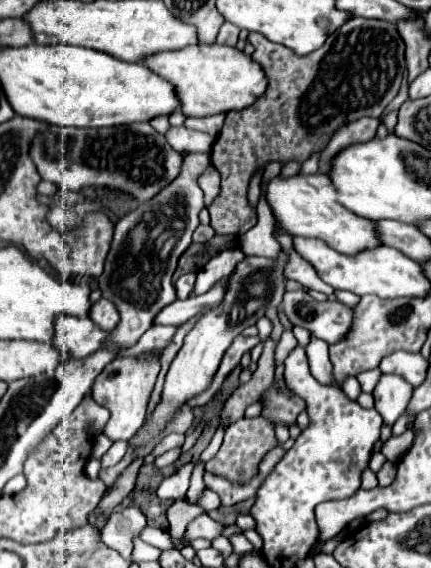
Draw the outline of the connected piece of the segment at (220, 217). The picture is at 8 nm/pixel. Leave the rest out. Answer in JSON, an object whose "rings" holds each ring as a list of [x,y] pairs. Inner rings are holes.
{"rings":[[[353,17],[353,21],[347,21],[339,31],[329,35],[323,47],[305,57],[291,53],[291,49],[283,45],[267,41],[261,33],[249,33],[247,41],[255,47],[251,57],[267,73],[269,87],[251,109],[243,109],[243,113],[227,113],[225,127],[213,143],[211,163],[221,173],[221,191],[207,209],[211,213],[211,227],[219,235],[243,235],[257,223],[257,209],[249,205],[247,191],[249,181],[259,167],[267,167],[273,161],[281,165],[289,161],[305,163],[313,153],[323,151],[335,131],[345,123],[357,121],[361,117],[381,117],[385,107],[397,95],[405,71],[405,45],[397,33],[397,27],[375,19]]]}

